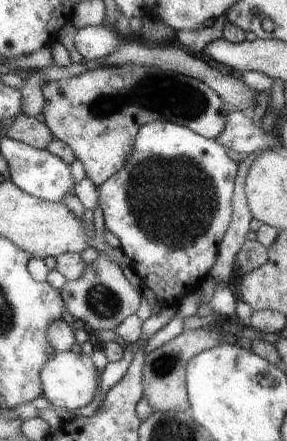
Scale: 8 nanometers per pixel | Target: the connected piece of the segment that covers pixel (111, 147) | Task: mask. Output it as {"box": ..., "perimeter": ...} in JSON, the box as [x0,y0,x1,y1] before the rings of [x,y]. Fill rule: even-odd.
{"box":[41,64,227,187],"perimeter":[[[128,64],[87,70],[71,78],[49,81],[41,88],[43,106],[41,112],[45,126],[53,137],[73,149],[75,158],[81,162],[85,176],[96,187],[103,184],[123,166],[133,146],[137,129],[153,121],[169,121],[184,126],[206,139],[213,139],[223,130],[227,110],[223,101],[200,80],[163,70],[154,66]]]}

